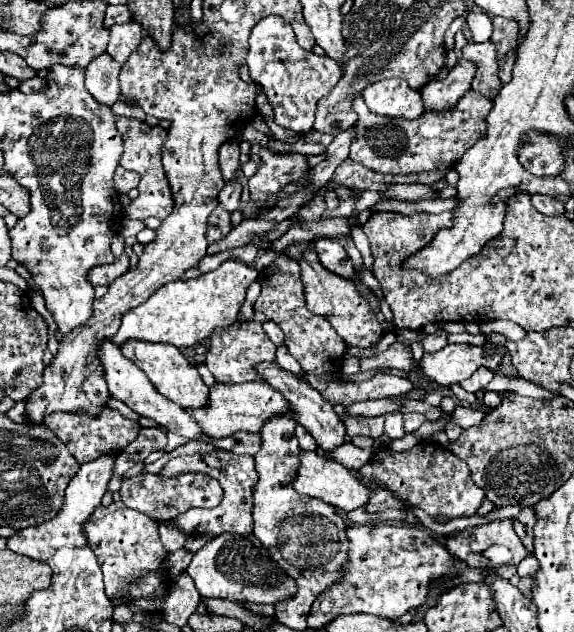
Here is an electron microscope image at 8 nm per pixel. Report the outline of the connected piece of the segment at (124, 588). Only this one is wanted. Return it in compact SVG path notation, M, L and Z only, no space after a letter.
M112 502L110 506L98 506L94 510L86 524L86 534L104 572L106 596L114 605L136 598L160 598L168 592L166 578L162 576L162 558L166 558L166 550L162 548L158 526L152 518L126 508L122 502Z

